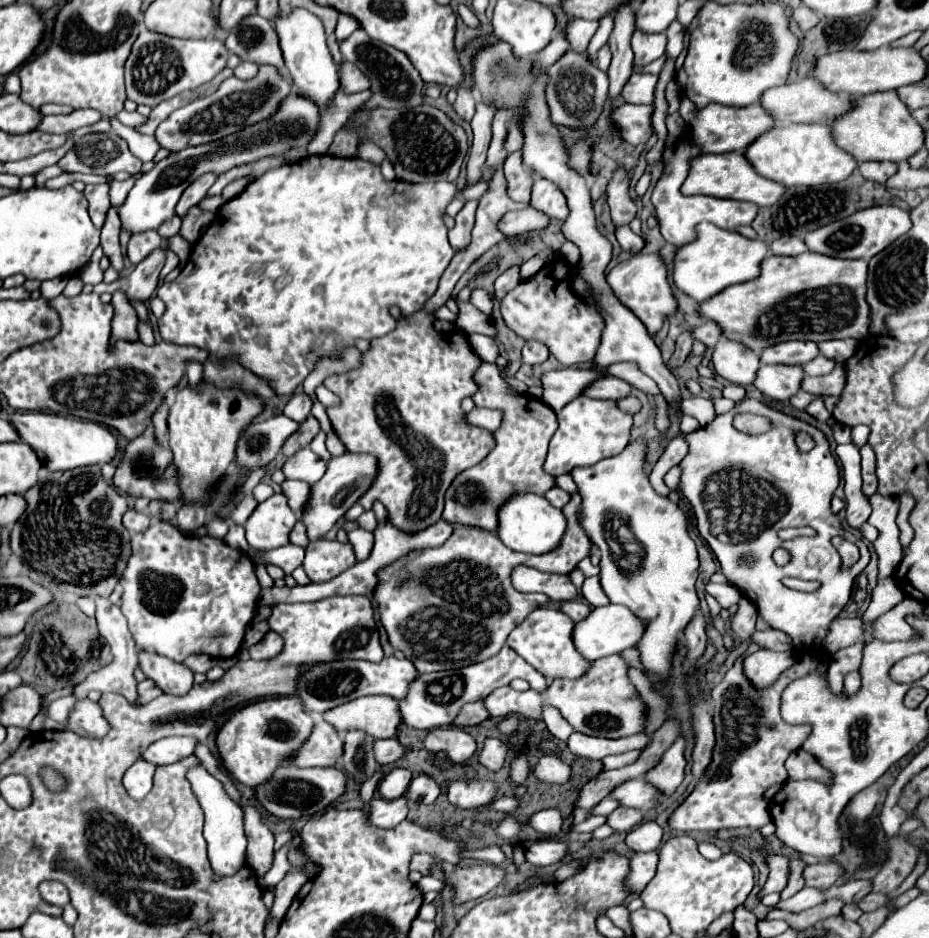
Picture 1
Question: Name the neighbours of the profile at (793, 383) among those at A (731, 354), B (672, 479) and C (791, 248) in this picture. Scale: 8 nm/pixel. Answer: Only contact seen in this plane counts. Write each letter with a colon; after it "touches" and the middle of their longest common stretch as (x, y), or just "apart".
A: touches (756, 374)
B: apart
C: apart

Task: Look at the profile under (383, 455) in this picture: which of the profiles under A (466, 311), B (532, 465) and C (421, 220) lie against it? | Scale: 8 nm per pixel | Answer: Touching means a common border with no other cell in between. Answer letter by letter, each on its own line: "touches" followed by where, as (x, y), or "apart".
A: touches (461, 328)
B: touches (466, 469)
C: touches (434, 291)

